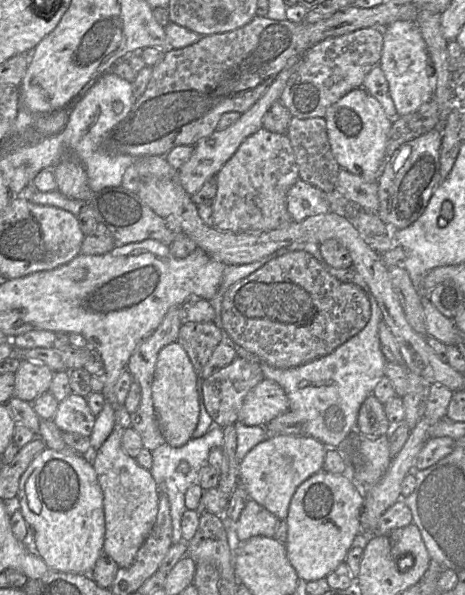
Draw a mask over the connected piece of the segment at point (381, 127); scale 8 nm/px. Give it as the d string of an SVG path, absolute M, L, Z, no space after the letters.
M359 87L332 104L324 119L332 154L341 169L367 182L378 182L386 164L386 145L392 126L380 103L363 87Z

